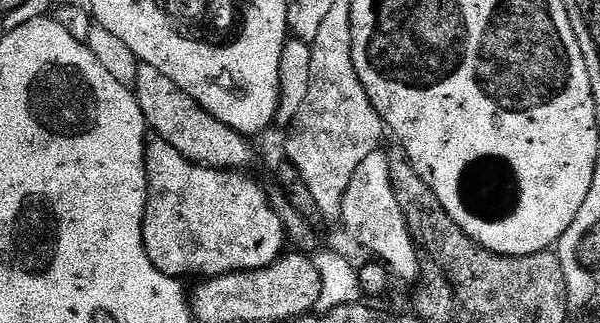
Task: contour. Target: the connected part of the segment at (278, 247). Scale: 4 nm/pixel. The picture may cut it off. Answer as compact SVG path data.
M156 135L150 136L145 143L145 170L147 171L147 183L149 184L149 194L147 195L147 207L145 208L145 218L141 226L143 227L143 243L147 255L151 259L151 263L155 263L155 267L159 271L163 271L169 277L178 279L186 279L194 273L197 279L208 279L210 277L218 277L219 275L227 275L228 273L246 273L252 269L262 269L271 263L275 263L278 257L287 249L287 238L285 228L279 219L279 215L273 209L273 203L270 194L261 190L261 185L251 178L245 177L244 172L234 171L232 169L212 169L206 165L197 165L193 161L189 161L183 155L179 155L179 151L175 151L175 147L171 147L171 143L167 143L167 139Z

